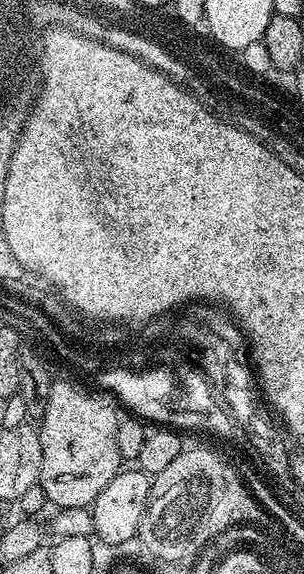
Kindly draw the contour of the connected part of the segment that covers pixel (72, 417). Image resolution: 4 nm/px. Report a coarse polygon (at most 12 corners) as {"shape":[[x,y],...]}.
{"shape":[[50,383],[39,485],[90,507],[121,469],[106,393]]}

